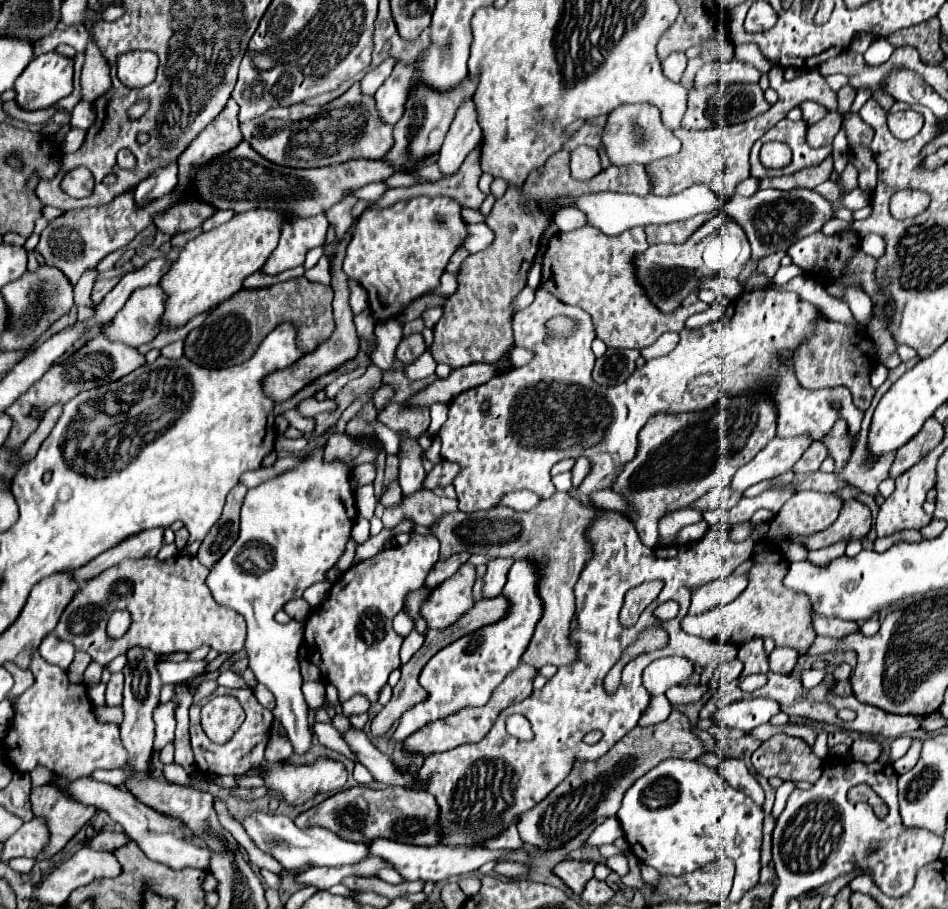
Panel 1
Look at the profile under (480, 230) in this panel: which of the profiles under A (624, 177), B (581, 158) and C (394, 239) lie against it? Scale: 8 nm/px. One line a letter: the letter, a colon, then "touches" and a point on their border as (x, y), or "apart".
A: touches (490, 243)
B: apart
C: touches (466, 234)

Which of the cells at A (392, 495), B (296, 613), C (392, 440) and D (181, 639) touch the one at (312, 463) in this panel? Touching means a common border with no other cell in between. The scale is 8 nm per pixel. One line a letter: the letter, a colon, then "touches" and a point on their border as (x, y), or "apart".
A: apart
B: touches (292, 599)
C: apart
D: touches (226, 606)

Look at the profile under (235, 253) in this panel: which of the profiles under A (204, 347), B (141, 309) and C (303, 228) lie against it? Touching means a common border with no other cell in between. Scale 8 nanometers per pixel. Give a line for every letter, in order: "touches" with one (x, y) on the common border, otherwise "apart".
A: touches (228, 297)
B: touches (163, 306)
C: touches (276, 245)

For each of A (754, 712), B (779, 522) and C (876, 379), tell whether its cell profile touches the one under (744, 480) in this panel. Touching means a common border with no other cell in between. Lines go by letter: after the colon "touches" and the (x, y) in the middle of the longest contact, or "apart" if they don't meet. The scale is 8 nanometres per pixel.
A: apart
B: apart
C: apart

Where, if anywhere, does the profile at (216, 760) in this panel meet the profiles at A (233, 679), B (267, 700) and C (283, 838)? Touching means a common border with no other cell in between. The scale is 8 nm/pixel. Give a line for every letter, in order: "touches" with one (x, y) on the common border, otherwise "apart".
A: touches (232, 688)
B: touches (260, 702)
C: apart

